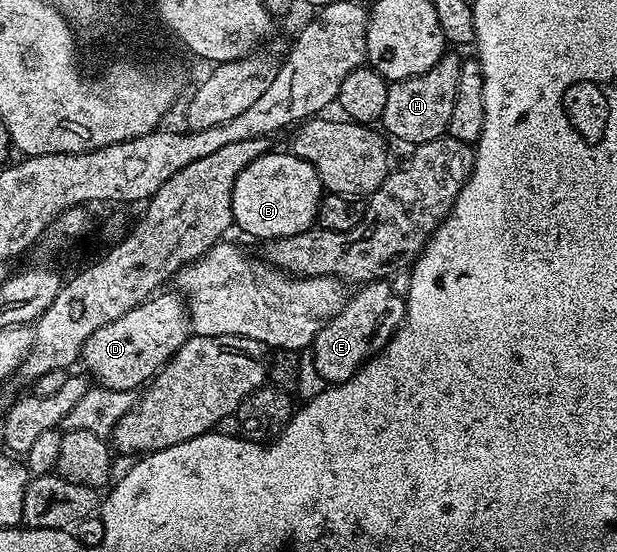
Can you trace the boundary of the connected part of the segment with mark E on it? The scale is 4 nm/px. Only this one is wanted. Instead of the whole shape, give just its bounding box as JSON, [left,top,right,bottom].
[311,281,405,384]

